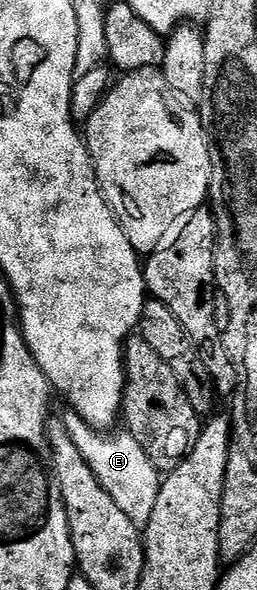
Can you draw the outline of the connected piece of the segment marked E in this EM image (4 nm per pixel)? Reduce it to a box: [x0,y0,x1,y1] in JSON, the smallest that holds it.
[62,413,162,529]

